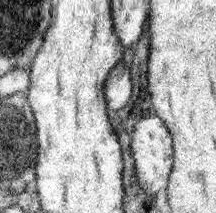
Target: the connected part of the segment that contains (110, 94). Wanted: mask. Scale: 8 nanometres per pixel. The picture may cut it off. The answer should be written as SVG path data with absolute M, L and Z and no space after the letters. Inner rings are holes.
M121 61L108 75L105 86L105 99L108 99L108 108L117 111L130 103L133 95L133 83L129 65Z

